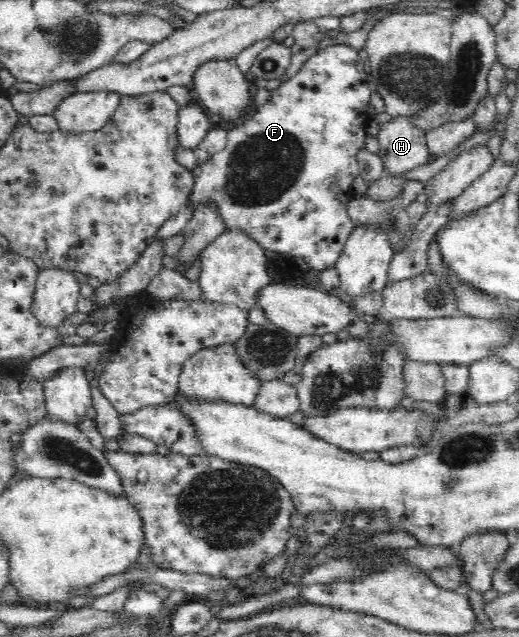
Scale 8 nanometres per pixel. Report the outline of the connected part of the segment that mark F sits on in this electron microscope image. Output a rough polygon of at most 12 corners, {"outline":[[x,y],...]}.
{"outline":[[327,46],[198,166],[187,207],[313,270],[356,225],[372,91]]}

